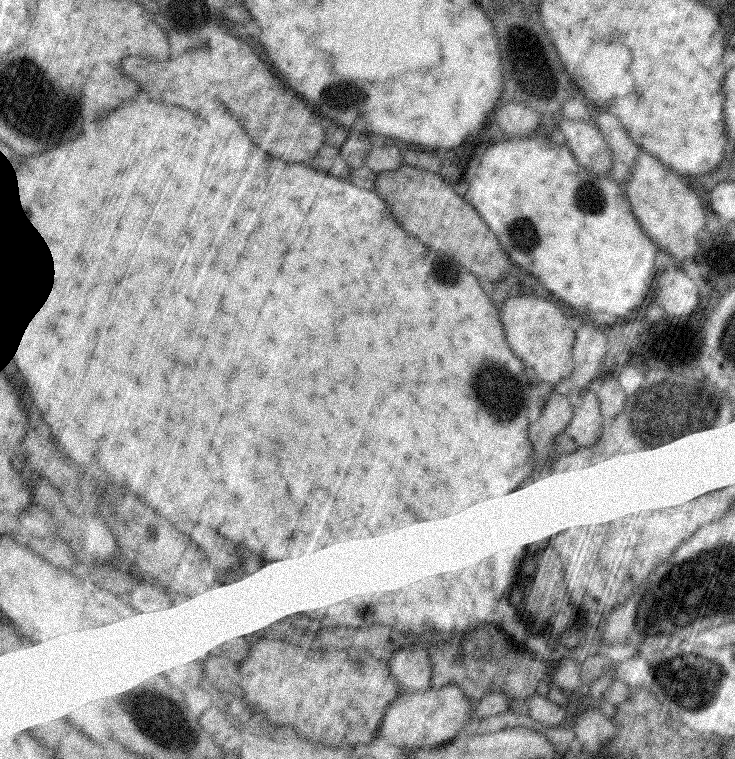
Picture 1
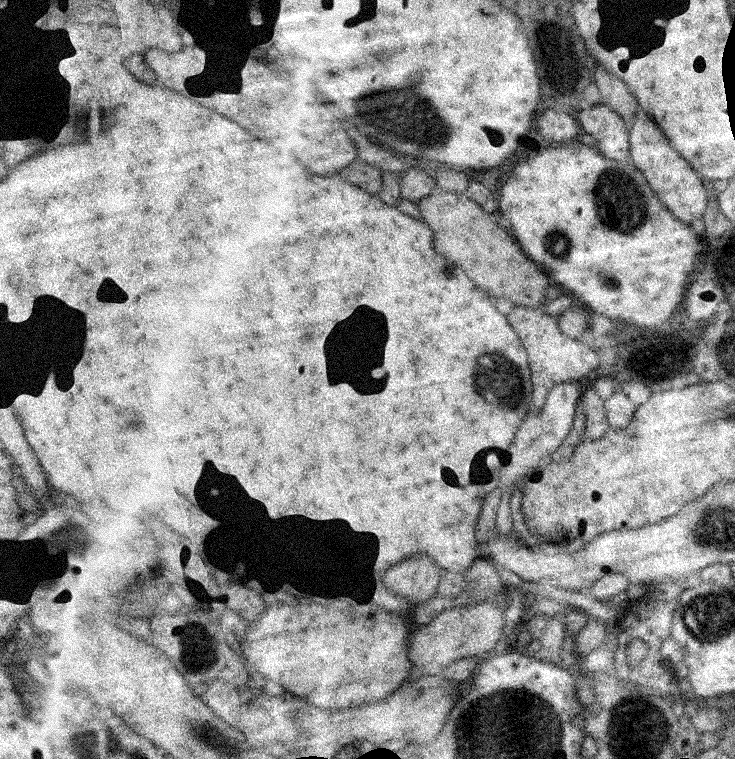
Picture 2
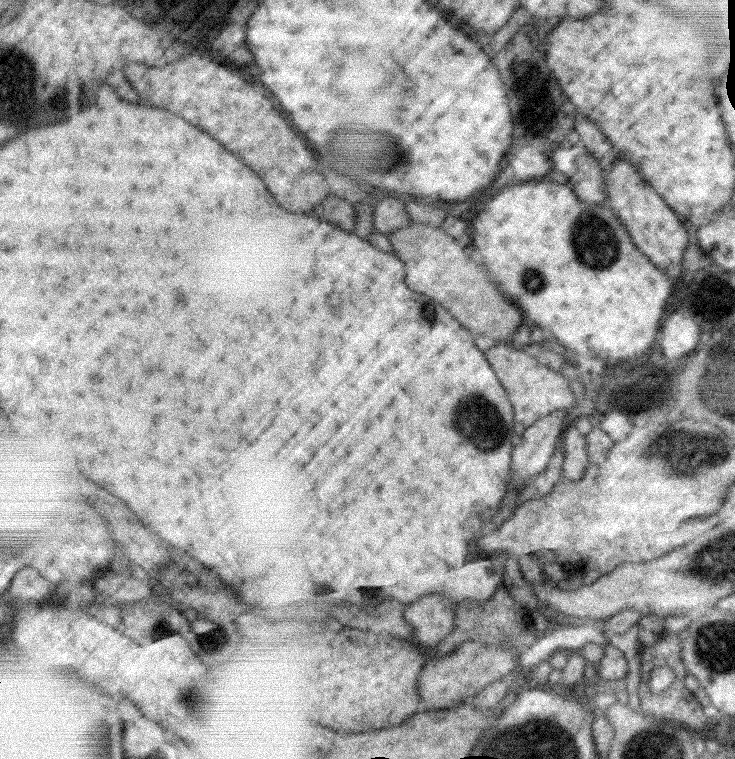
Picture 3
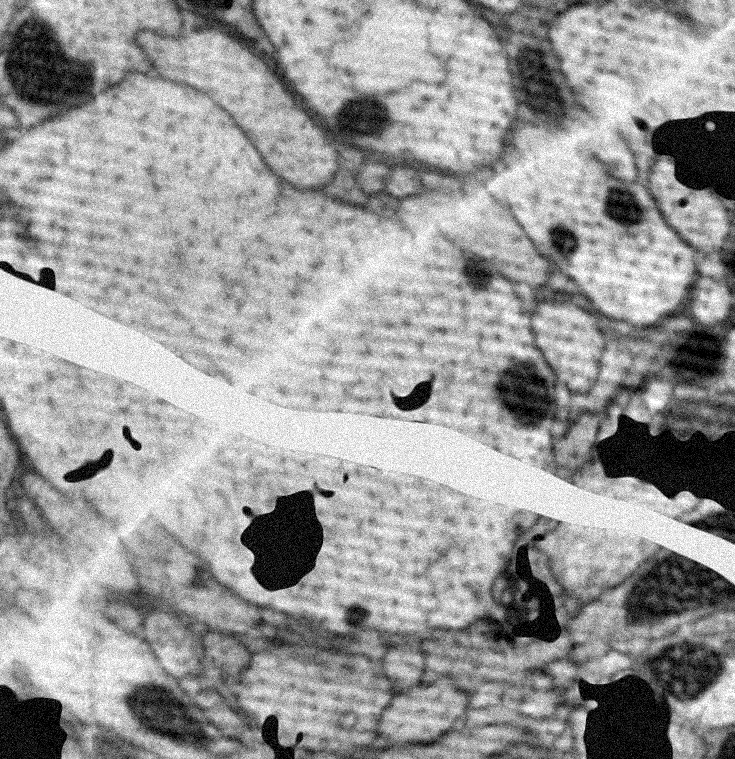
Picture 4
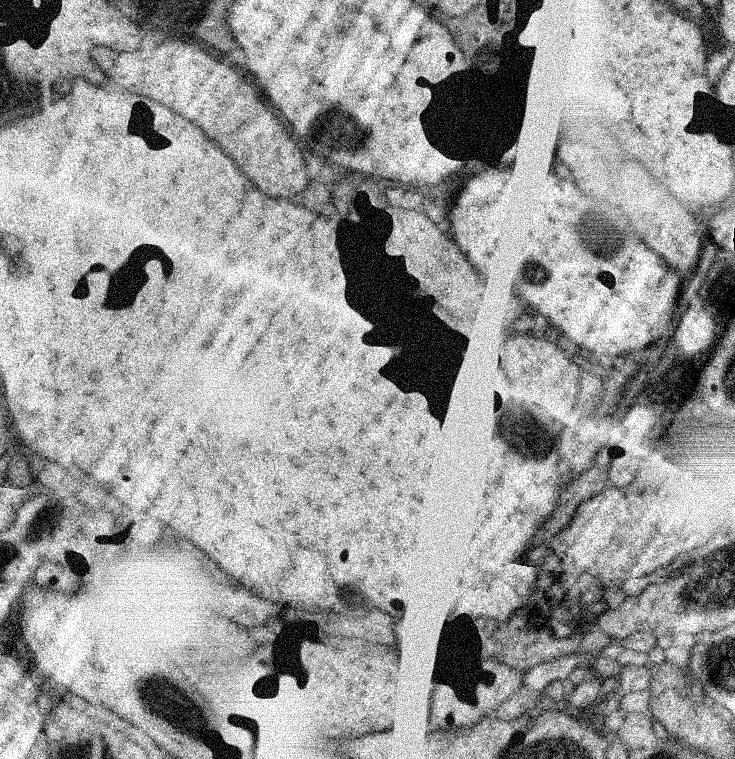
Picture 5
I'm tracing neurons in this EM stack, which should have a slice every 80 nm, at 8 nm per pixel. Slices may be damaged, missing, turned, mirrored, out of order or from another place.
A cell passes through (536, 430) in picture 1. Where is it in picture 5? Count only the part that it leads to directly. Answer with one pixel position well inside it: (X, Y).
(587, 486)

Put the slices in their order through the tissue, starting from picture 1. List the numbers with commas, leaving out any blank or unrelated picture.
1, 4, 5, 3, 2

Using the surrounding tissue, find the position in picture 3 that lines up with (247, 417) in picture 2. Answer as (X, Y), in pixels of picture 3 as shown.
(226, 455)

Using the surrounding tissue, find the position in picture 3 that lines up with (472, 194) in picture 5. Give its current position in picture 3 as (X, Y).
(491, 209)

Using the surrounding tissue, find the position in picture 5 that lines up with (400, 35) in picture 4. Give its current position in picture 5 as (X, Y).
(360, 48)

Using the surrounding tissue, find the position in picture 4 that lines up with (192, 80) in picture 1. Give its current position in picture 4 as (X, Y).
(198, 59)

